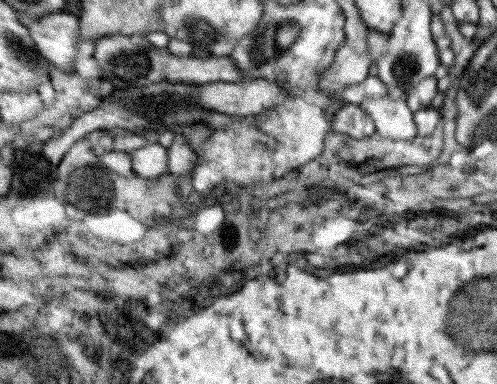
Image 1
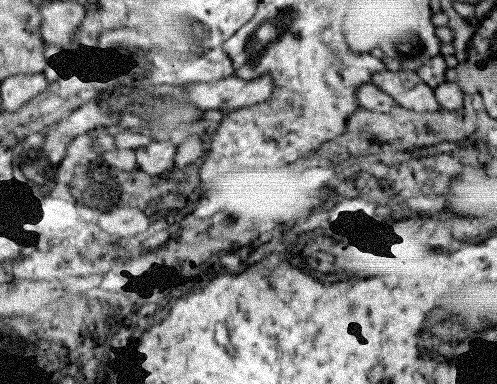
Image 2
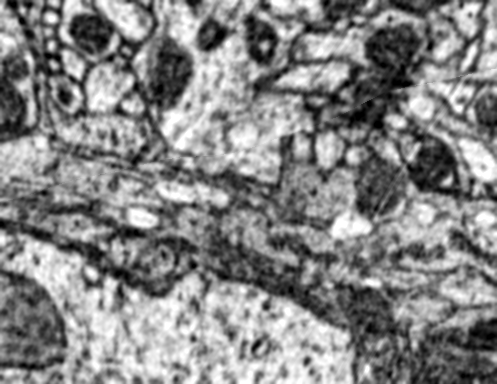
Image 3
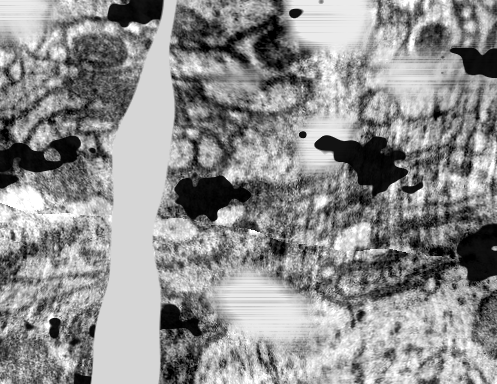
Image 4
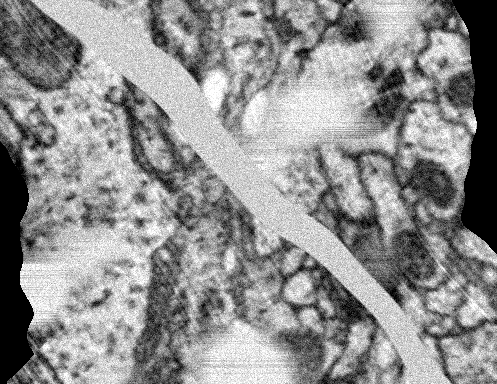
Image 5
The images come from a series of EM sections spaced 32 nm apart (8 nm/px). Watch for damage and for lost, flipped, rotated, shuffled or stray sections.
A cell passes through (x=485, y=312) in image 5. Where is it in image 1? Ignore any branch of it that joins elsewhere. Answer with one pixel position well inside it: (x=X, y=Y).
(x=56, y=36)

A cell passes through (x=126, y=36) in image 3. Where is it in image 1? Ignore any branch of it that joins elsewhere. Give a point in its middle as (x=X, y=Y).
(x=349, y=69)

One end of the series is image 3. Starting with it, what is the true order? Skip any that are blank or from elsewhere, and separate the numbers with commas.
3, 5, 2, 4, 1

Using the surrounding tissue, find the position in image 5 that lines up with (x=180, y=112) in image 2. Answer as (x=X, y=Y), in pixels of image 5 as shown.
(x=346, y=226)

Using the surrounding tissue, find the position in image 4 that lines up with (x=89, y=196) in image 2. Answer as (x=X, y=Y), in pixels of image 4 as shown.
(x=53, y=178)

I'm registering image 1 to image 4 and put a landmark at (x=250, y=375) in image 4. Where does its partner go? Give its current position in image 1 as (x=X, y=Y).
(x=217, y=357)

